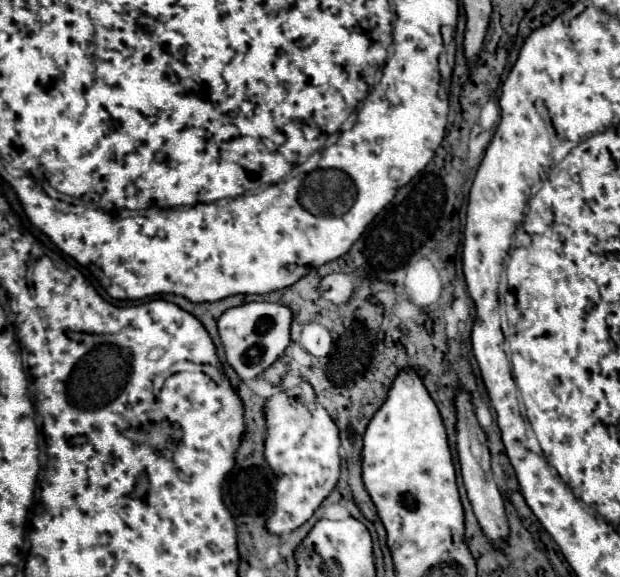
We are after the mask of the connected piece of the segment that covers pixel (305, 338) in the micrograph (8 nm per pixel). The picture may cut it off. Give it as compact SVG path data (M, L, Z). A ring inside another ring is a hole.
M305 324L299 342L309 354L319 356L319 358L328 356L331 348L333 348L331 332L325 326L321 326L321 324ZM313 345L316 348L315 351L313 351Z

